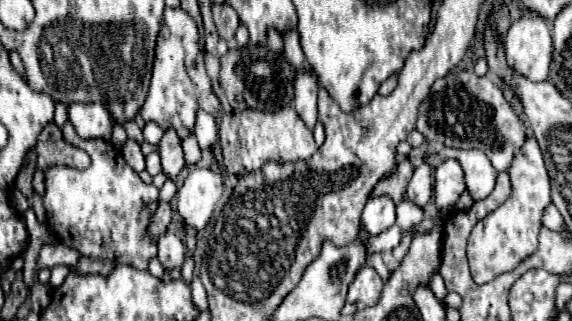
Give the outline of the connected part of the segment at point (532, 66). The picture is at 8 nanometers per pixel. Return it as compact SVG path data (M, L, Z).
M522 16L510 26L504 36L506 60L518 74L534 82L548 80L552 62L552 36L550 26L542 16Z

